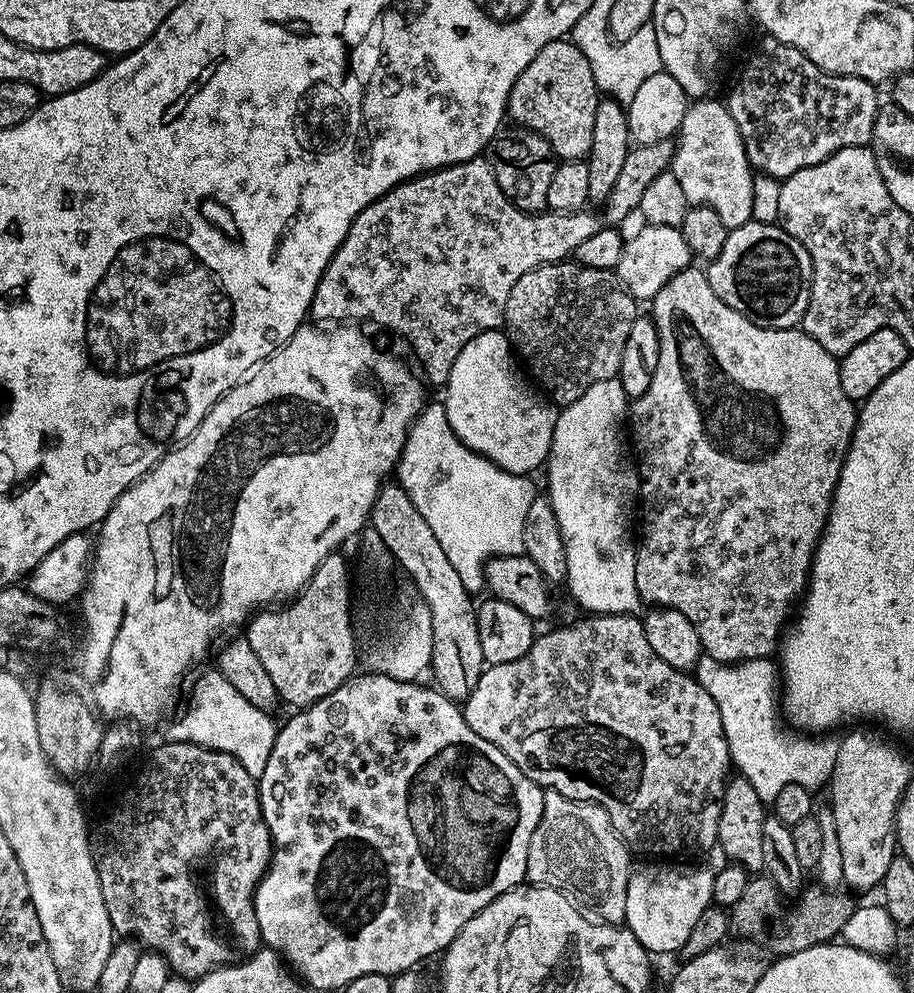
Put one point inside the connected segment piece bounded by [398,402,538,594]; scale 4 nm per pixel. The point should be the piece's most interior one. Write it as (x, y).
(477, 510)

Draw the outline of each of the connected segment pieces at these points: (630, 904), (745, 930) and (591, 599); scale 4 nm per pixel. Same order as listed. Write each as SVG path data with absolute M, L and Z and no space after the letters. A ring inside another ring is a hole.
M644 862L630 873L624 924L650 954L681 951L698 918L702 918L702 910L712 904L714 873L707 866L695 868L692 864L695 863Z
M764 874L753 875L749 879L746 891L742 893L742 898L738 898L738 902L734 902L728 912L731 935L744 942L765 944L773 952L771 955L776 958L798 954L798 950L810 950L810 946L835 941L843 933L850 918L854 907L854 901L851 900L853 897L844 890L815 887L805 887L792 902L796 904L787 908L784 905L785 897L775 882Z
M619 379L603 380L594 382L574 402L563 405L559 409L556 425L554 426L554 438L552 439L552 449L546 461L546 473L548 472L548 489L546 495L554 510L554 518L558 520L558 530L562 532L562 542L566 548L566 588L572 591L572 596L585 609L588 614L632 614L637 611L636 607L641 607L642 601L638 594L638 586L634 582L634 566L636 565L636 546L634 539L634 520L632 524L632 515L635 517L638 512L638 501L640 498L640 473L638 465L630 455L629 445L626 443L626 425L630 420L630 398L626 390L622 390Z

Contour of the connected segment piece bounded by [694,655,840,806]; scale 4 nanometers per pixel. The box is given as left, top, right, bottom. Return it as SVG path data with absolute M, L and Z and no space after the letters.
M701 655L694 675L702 690L714 698L714 706L718 706L735 771L754 786L765 806L771 806L785 786L793 784L817 790L823 789L832 779L840 740L801 734L786 726L782 719L782 681L777 665L771 659L723 664L712 656Z

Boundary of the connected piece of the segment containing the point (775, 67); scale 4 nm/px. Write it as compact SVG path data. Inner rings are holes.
M764 38L760 49L749 58L748 65L741 70L736 85L729 90L726 107L742 134L748 163L757 173L783 178L806 166L814 166L843 148L867 145L872 139L874 118L878 111L876 92L877 85L868 80L823 72L794 46Z

